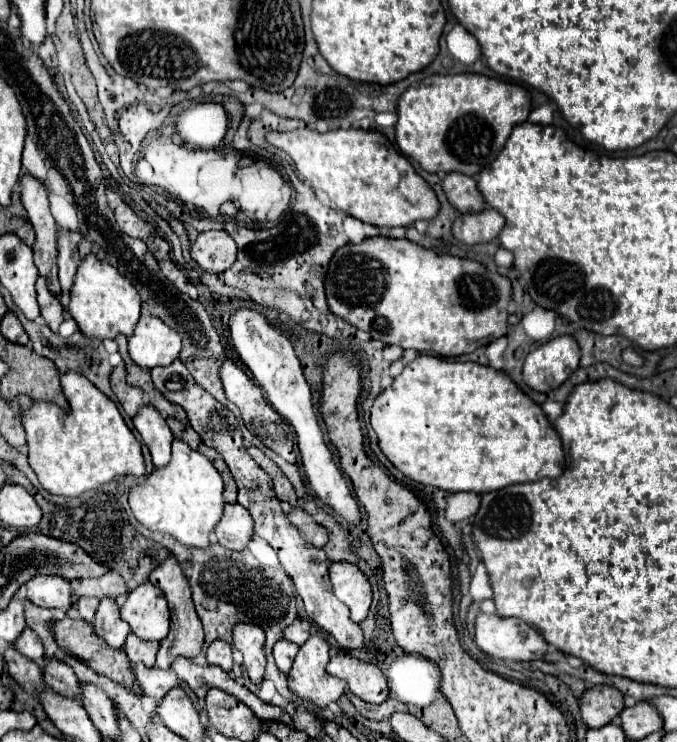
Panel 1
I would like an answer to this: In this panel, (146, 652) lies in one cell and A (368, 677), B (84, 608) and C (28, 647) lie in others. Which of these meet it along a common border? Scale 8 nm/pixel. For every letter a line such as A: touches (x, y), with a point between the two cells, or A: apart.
A: apart
B: apart
C: apart

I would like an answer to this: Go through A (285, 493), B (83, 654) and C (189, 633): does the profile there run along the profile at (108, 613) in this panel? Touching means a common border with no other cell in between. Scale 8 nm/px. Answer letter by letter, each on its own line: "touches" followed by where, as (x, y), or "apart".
A: apart
B: touches (103, 639)
C: apart

